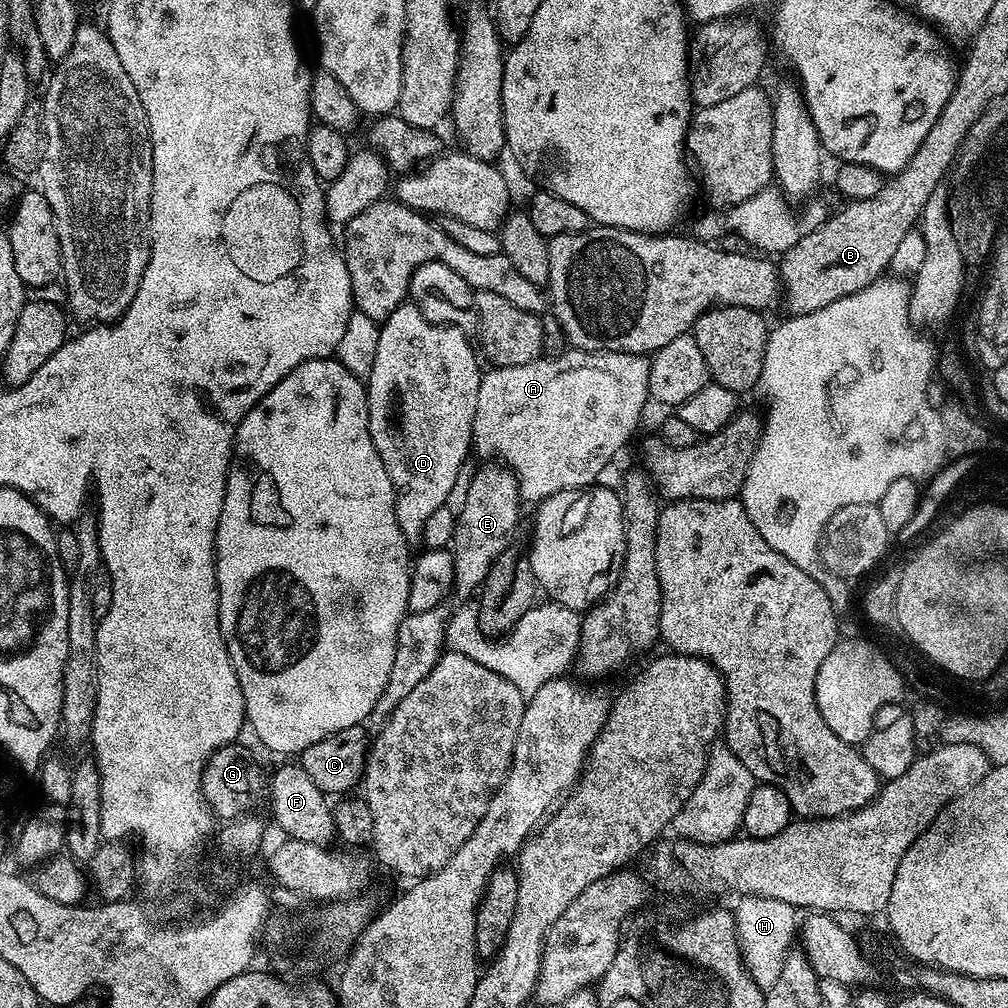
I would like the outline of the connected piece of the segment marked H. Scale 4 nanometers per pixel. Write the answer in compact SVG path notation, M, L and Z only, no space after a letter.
M743 896L737 903L739 903L737 908L734 908L736 936L739 939L744 965L754 978L755 984L767 991L777 982L785 966L785 959L795 943L798 932L798 910L788 902L761 896Z

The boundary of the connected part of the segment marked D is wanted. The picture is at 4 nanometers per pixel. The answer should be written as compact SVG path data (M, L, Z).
M415 302L399 304L380 324L374 370L370 370L366 381L368 429L386 466L386 474L390 474L390 482L396 487L398 526L412 546L421 543L426 518L444 506L459 471L469 459L468 452L470 456L473 451L474 406L478 406L482 367L473 341L471 344L464 336L467 336L465 329L428 321Z

